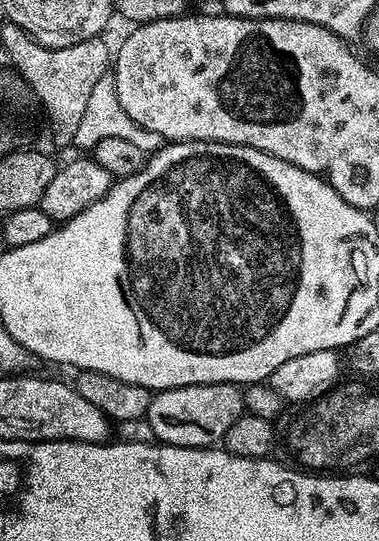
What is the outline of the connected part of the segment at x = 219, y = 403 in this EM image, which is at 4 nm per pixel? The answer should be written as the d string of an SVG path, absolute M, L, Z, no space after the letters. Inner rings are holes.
M199 383L157 391L147 413L153 436L175 447L211 447L226 437L230 425L246 414L244 392L235 383Z

